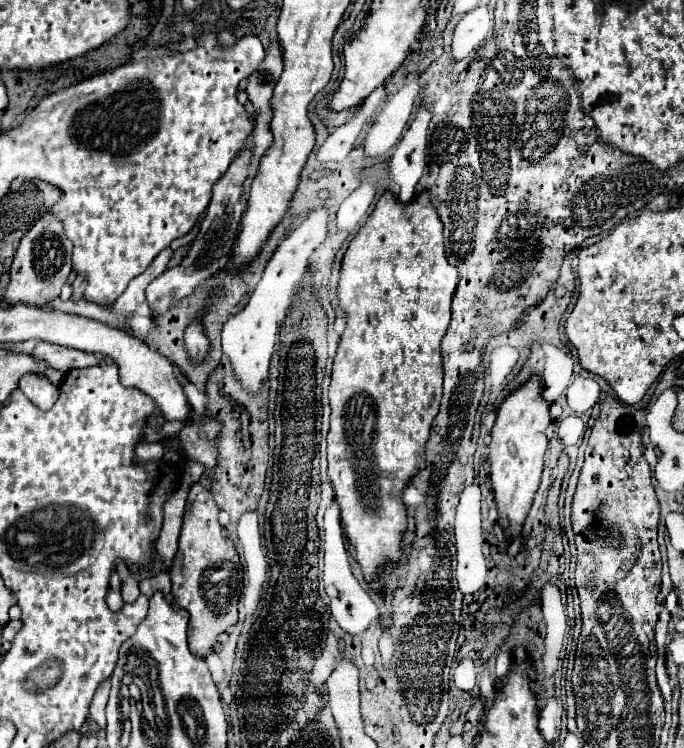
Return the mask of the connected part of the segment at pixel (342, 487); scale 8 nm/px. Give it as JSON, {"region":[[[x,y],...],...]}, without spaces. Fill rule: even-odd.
{"region":[[[385,191],[367,223],[349,243],[339,269],[337,305],[343,309],[347,325],[331,369],[331,425],[327,435],[329,479],[341,507],[341,523],[355,547],[355,559],[365,579],[377,589],[383,589],[377,583],[383,575],[379,567],[383,563],[395,565],[401,557],[399,543],[407,527],[401,491],[425,467],[425,443],[441,403],[443,367],[439,345],[451,321],[455,287],[457,267],[445,257],[443,223],[427,191],[421,191],[409,203],[399,203],[391,191]]]}

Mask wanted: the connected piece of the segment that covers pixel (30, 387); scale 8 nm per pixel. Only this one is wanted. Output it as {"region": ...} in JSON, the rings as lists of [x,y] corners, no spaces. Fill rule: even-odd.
{"region":[[[35,373],[23,375],[23,379],[19,381],[19,389],[27,395],[27,399],[33,405],[37,405],[43,411],[51,409],[59,395],[57,387],[45,375],[35,375]]]}

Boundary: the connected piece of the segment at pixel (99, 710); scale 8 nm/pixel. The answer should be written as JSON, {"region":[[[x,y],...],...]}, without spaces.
{"region":[[[105,681],[99,691],[93,697],[91,703],[91,721],[97,723],[99,729],[105,729],[107,721],[105,721],[105,705],[107,705],[107,697],[109,697],[109,681]]]}

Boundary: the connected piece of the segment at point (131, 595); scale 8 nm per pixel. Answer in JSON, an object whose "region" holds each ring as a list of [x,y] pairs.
{"region":[[[127,579],[127,581],[123,581],[123,585],[121,585],[121,595],[123,595],[123,601],[127,601],[127,603],[133,603],[137,597],[139,597],[139,585],[137,585],[137,581],[135,579]]]}

